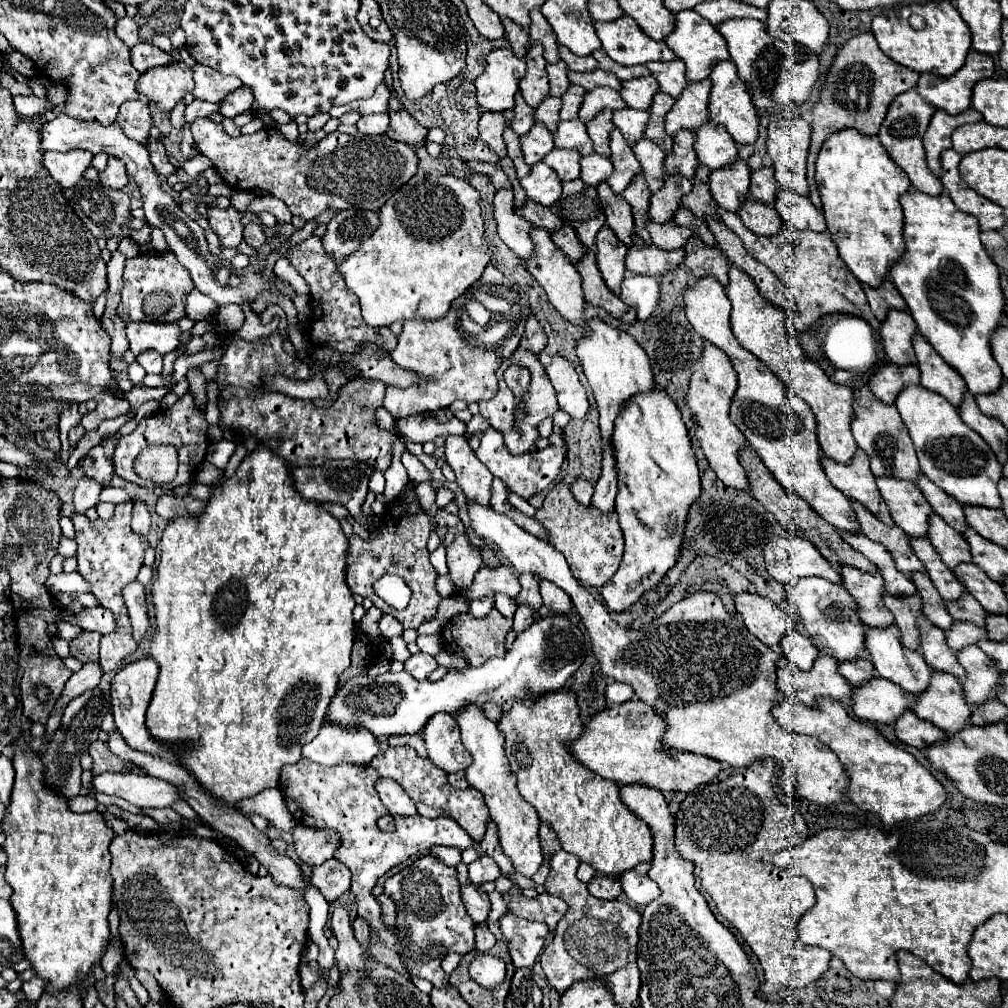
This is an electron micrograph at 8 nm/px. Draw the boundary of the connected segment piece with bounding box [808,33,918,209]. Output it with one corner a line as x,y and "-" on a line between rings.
872,33
854,35
848,39
834,57
826,79
820,87
820,99
814,105
814,121
812,121
812,139
810,139
810,151
808,151
808,185
810,185
810,201
814,207
822,209
820,195
814,181
814,161
816,155
826,141
828,135
842,131
846,127
856,127
862,135
878,135
878,129
884,121
884,115
892,103
892,99
918,83
918,73
888,59

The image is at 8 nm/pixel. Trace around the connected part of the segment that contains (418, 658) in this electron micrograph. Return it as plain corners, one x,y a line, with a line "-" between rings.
416,653
404,663
404,671
410,673
414,679
426,679
438,667
436,659
426,653

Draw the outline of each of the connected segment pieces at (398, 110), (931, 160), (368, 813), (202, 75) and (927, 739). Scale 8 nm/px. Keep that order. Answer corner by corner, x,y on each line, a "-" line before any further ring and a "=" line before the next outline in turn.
389,67
385,72
385,82
390,87
390,109
388,109
388,115
390,115
390,127
386,131
386,135
394,141
402,141
402,143
408,143
408,145
418,145
418,143
424,143
426,139
426,133
428,129
424,129
398,101
396,97
396,91
392,87
392,72
=
968,109
960,115
950,115
946,111
936,111
930,125
928,125
928,131
924,133
924,149
926,149
926,159
928,159
928,167
930,171
940,177
942,175
942,165
940,165
940,153
944,149
950,149
952,147
952,141
950,141
950,135
956,127
960,125
966,125
966,123
974,123
974,121
980,121
982,115
976,111
976,109
=
304,757
294,765
282,767
280,791
284,795
288,811
296,819
296,823
308,825
312,829
328,827
340,835
340,847
336,849
334,859
338,859
352,871
350,891
356,897
358,915
366,917
366,921
370,921
370,925
376,929
376,933
386,943
386,947
394,949
398,955
404,955
406,947
400,943
396,929
382,927
380,907
378,907
376,897
372,895
374,885
378,883
378,879
382,875
386,875
392,867
410,859
414,853
422,853
434,845
458,847
460,851
464,851
466,847
472,847
472,839
470,839
470,835
464,835
462,827
458,827
458,823
448,817
428,819
422,815
414,815
414,817
394,815
396,831
394,833
380,831
376,821
382,813
388,813
388,809
382,805
378,791
374,787
378,779
380,779
378,771
370,765
342,763
342,765
334,765
334,767
324,767
324,765
318,765
=
194,65
194,99
202,99
202,101
214,101
220,103
228,93
236,91
238,87
242,87
242,81
238,77
232,75
222,75
206,65
=
904,711
898,717
898,721
894,723
894,733
896,733
898,741
918,747
920,751
926,751
926,747
930,747
930,743
946,737
946,733
942,729
934,727
930,721
918,719
912,711

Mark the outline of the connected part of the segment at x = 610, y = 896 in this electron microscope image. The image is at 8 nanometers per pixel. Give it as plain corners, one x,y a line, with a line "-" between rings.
596,875
592,879
592,883
588,883
588,891
592,897
596,899
606,899
606,901
614,901
620,897
622,887
620,883
612,881
608,875

